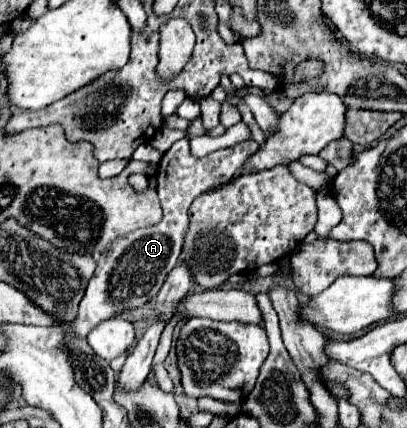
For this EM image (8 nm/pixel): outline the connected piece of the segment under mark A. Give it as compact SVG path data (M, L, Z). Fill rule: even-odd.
M181 139L177 141L159 161L157 165L157 193L159 203L163 209L163 219L151 227L135 229L127 233L125 237L117 237L109 249L105 249L97 261L95 275L91 277L85 297L79 303L79 317L67 333L75 333L77 337L85 337L101 319L111 319L123 311L143 307L145 303L153 301L169 275L169 271L175 267L183 237L187 233L189 217L187 211L193 203L193 199L207 189L217 187L219 183L225 183L233 177L235 169L243 165L243 161L255 153L259 145L253 139L247 139L243 143L237 143L227 149L219 149L215 153L209 153L205 157L193 157L189 151L189 141Z

